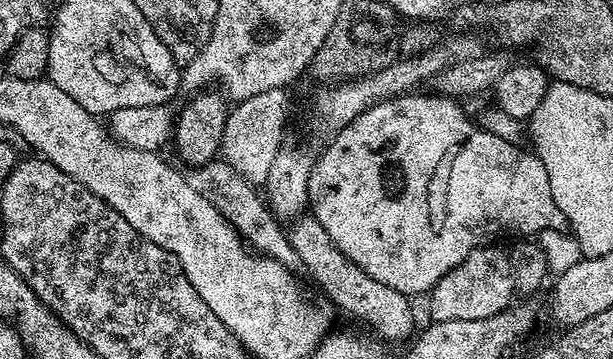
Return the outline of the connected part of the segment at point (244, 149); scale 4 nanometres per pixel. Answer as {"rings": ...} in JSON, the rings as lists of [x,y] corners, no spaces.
{"rings":[[[284,89],[255,92],[255,96],[236,103],[227,116],[227,124],[223,128],[220,157],[248,182],[264,184],[267,180],[267,172],[271,172],[271,164],[275,164],[275,152],[279,152],[281,143],[287,137],[285,125],[289,122],[289,98],[285,94],[288,93]]]}

